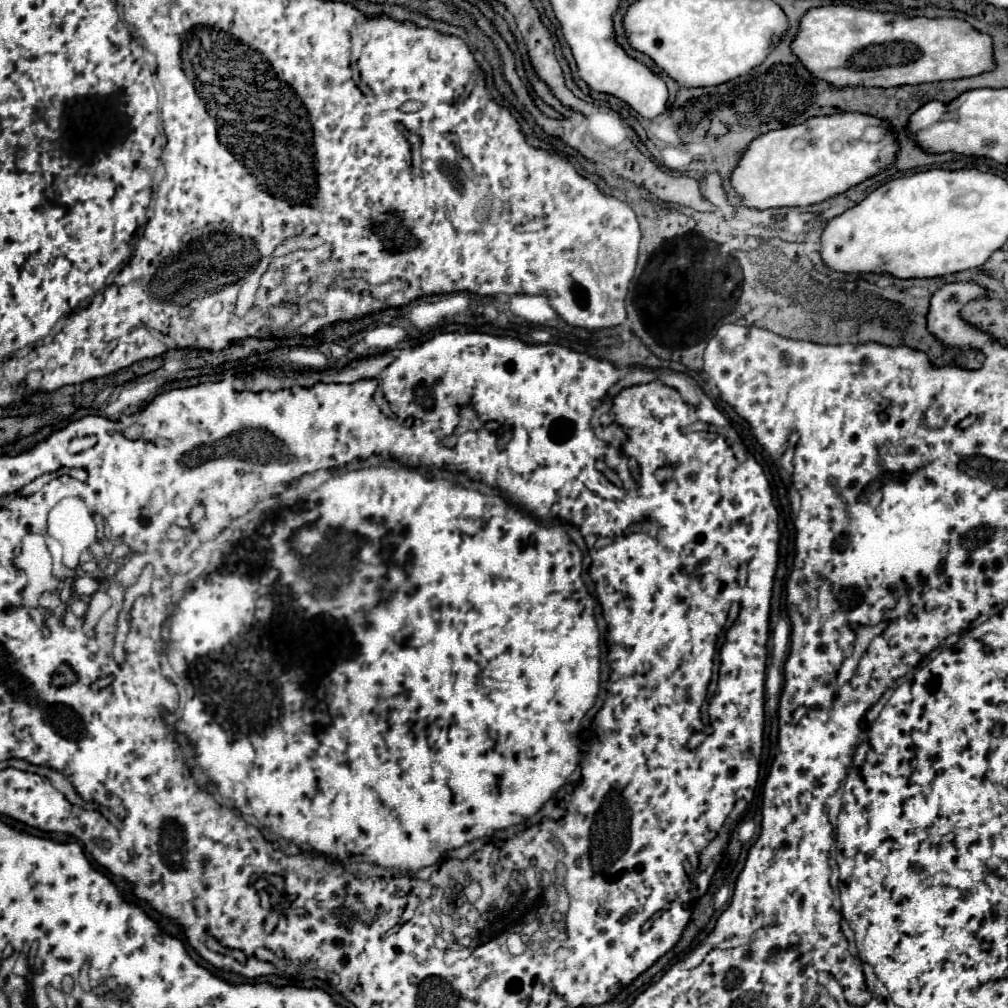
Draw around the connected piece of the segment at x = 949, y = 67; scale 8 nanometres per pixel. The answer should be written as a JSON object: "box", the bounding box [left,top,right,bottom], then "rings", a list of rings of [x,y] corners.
{"box":[790,4,994,88],"rings":[[[832,4],[802,14],[790,50],[804,68],[836,88],[892,88],[976,76],[994,68],[992,40],[958,18],[904,18]]]}

